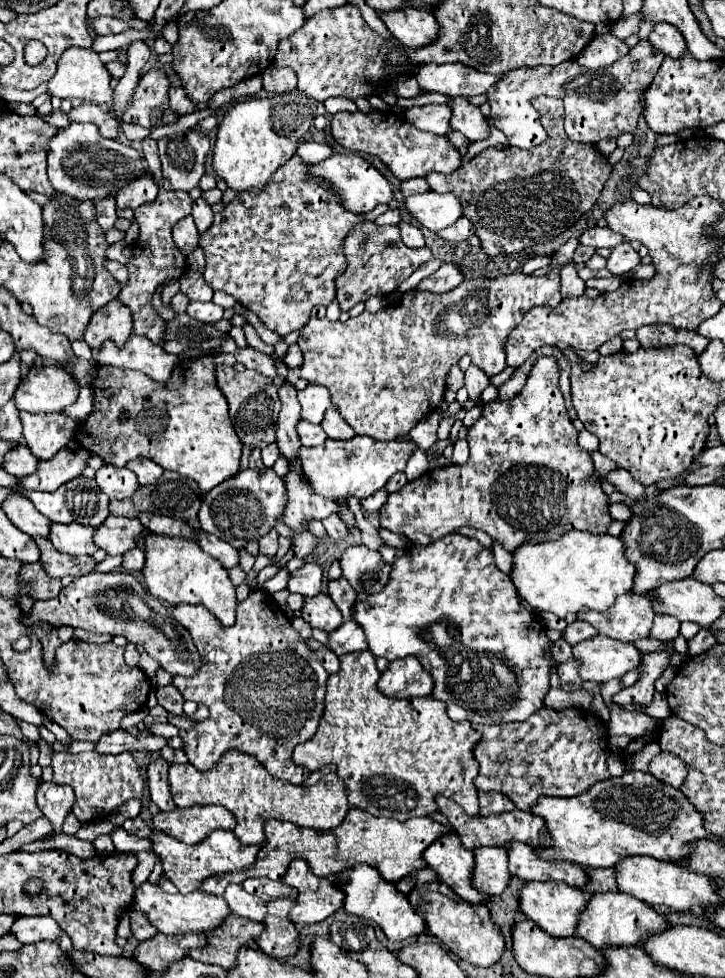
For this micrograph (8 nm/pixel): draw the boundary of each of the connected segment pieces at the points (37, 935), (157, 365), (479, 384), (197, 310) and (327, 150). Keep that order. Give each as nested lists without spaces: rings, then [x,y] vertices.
[[[20,916],[12,926],[12,934],[22,944],[52,940],[52,942],[60,944],[64,952],[70,952],[74,948],[70,938],[66,936],[66,932],[52,918],[46,918],[46,916]]]
[[[132,334],[122,348],[116,348],[114,342],[106,342],[98,350],[96,360],[106,366],[138,370],[156,382],[166,382],[178,364],[178,358],[168,354],[160,344],[136,334]]]
[[[470,366],[470,368],[466,370],[466,390],[468,390],[468,394],[470,394],[470,400],[472,400],[476,406],[480,404],[482,390],[484,390],[488,384],[490,384],[490,378],[488,378],[482,370],[478,370],[476,366]]]
[[[190,302],[188,304],[188,316],[206,324],[220,320],[222,314],[224,314],[224,308],[214,302]]]
[[[302,142],[302,144],[298,146],[296,154],[298,154],[304,162],[308,162],[308,164],[318,164],[318,162],[330,158],[334,152],[332,152],[332,148],[330,148],[328,144],[324,144],[324,142]]]

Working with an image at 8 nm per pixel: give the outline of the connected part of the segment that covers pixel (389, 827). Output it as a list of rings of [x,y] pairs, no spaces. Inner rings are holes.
[[[358,808],[348,810],[346,820],[332,830],[320,832],[312,828],[298,828],[292,822],[282,820],[270,820],[266,822],[266,846],[258,852],[258,860],[250,872],[238,872],[238,874],[222,874],[208,878],[200,890],[204,894],[224,896],[224,890],[230,882],[242,882],[248,876],[266,876],[270,880],[280,880],[286,870],[290,868],[290,862],[294,858],[304,858],[316,876],[336,876],[342,870],[348,870],[356,864],[368,864],[376,868],[388,882],[396,884],[406,874],[414,874],[414,870],[426,868],[426,862],[422,858],[426,846],[436,842],[440,836],[446,836],[452,832],[450,826],[442,826],[434,822],[432,818],[410,818],[406,822],[390,820],[390,818],[376,818],[372,814],[366,814]]]

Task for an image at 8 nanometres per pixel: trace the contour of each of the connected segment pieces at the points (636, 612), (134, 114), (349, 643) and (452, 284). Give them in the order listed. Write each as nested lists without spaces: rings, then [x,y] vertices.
[[[626,594],[618,598],[618,602],[614,602],[610,610],[580,610],[578,618],[592,624],[604,636],[622,642],[634,642],[638,638],[648,636],[654,612],[650,610],[650,602],[644,596]]]
[[[160,68],[146,70],[142,74],[142,78],[138,80],[134,98],[130,98],[130,106],[126,106],[126,114],[122,118],[126,122],[138,122],[146,128],[152,128],[150,112],[152,112],[152,108],[160,108],[162,118],[166,118],[164,124],[172,122],[172,118],[176,114],[170,108],[168,90],[170,90],[170,78],[166,76],[164,70],[160,70]]]
[[[346,618],[338,630],[328,634],[328,640],[328,648],[334,650],[338,656],[346,652],[366,650],[366,634],[362,634],[362,628],[350,618]]]
[[[442,264],[438,272],[434,272],[432,276],[428,276],[426,280],[422,280],[418,284],[418,290],[428,290],[428,292],[448,292],[452,288],[456,288],[460,282],[464,280],[464,270],[454,264]]]

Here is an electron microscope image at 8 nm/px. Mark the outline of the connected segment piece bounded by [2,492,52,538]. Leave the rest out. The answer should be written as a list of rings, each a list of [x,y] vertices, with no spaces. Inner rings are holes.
[[[20,492],[8,494],[6,500],[2,502],[2,510],[6,512],[6,516],[12,520],[12,524],[16,528],[30,534],[32,538],[38,538],[38,536],[48,538],[50,536],[52,522],[44,514],[40,514],[34,508],[34,504]]]

